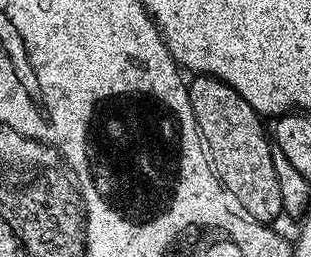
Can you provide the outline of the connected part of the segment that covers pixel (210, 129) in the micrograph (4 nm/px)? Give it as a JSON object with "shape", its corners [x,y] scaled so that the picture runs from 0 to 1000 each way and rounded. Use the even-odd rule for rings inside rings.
{"shape":[[[624,292],[601,331],[633,506],[704,712],[791,844],[842,875],[868,875],[913,821],[871,623],[875,556],[855,502],[852,514],[846,506],[836,447],[740,331],[691,296]]]}

